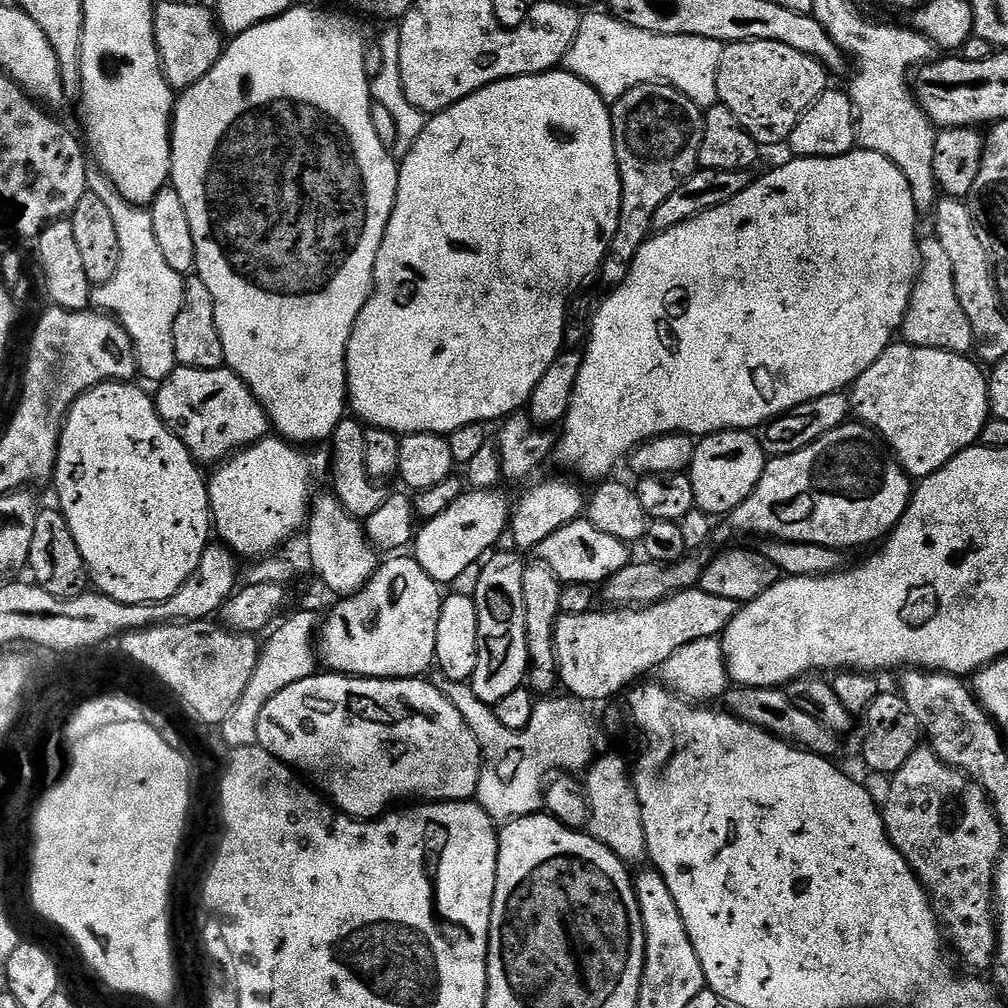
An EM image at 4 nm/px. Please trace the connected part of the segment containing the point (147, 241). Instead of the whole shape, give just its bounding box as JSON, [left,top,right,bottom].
[88,162,185,382]

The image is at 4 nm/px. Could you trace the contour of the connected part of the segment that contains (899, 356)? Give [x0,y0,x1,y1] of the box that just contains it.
[850,342,990,478]

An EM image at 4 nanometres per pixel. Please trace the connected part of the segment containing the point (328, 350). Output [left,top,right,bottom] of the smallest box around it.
[170,6,400,446]

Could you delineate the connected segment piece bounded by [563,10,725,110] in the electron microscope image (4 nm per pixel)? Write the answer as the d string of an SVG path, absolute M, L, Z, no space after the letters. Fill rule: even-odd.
M607 11L592 12L581 15L578 38L564 55L563 67L582 82L589 84L592 89L606 101L615 102L624 97L631 88L643 84L667 82L686 98L690 98L702 110L707 110L718 100L718 66L720 56L724 53L725 45L718 40L707 40L697 36L659 36L646 30L631 28L626 22L617 20Z

